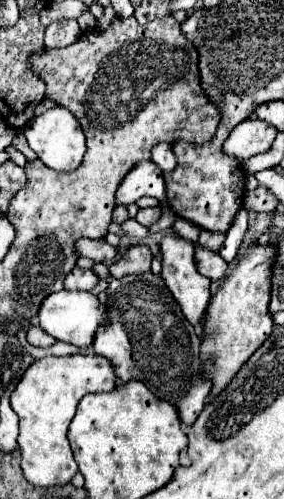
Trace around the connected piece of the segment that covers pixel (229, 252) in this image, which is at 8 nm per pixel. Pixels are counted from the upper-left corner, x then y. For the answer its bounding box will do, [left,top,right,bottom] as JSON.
[219,209,247,261]

